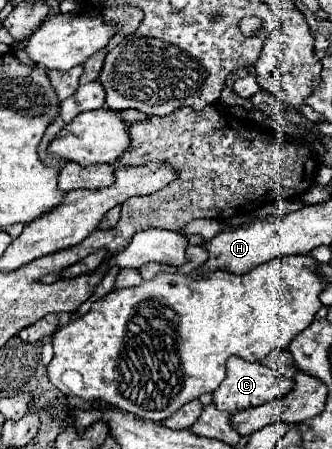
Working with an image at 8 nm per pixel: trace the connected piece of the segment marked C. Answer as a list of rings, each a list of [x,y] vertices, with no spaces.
[[[230,357],[228,363],[226,363],[226,379],[220,383],[220,387],[212,393],[214,397],[214,405],[220,409],[220,411],[226,411],[226,413],[236,413],[240,409],[248,409],[248,407],[258,407],[258,405],[264,405],[280,395],[286,395],[292,391],[294,383],[290,379],[286,379],[282,373],[262,365],[262,363],[248,363],[240,357]]]

